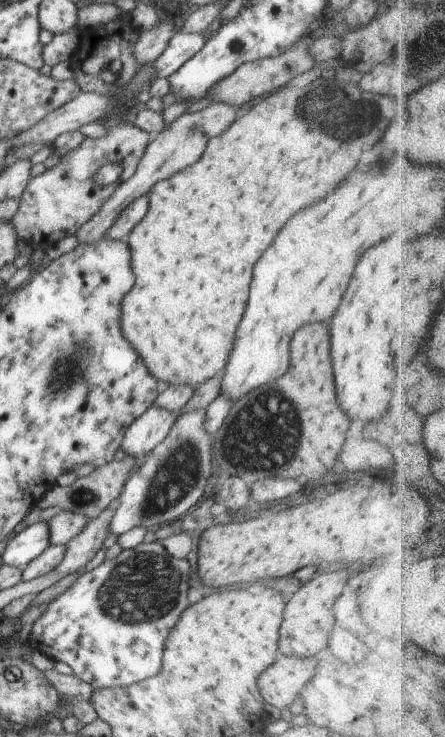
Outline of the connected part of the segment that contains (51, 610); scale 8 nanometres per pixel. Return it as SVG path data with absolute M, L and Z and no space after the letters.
M142 542L131 549L124 549L116 558L106 559L96 568L86 571L65 593L62 593L57 599L54 599L45 606L42 614L32 623L32 630L30 630L29 635L31 644L54 661L59 660L60 662L64 662L64 664L68 664L72 668L73 674L84 682L91 684L94 690L97 688L127 687L131 684L136 684L136 682L142 682L142 680L146 680L150 676L154 676L156 672L160 672L160 666L162 666L164 640L166 640L168 632L174 628L174 624L178 622L178 618L184 612L184 608L188 606L188 600L186 600L186 594L189 591L189 576L188 572L186 572L188 564L187 559L174 560L160 542Z

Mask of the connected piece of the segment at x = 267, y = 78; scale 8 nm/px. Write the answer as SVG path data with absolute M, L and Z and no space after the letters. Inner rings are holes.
M306 34L300 37L295 42L295 45L288 47L287 51L280 53L278 56L269 56L245 62L232 74L219 80L207 93L206 97L214 95L213 102L224 102L239 106L238 108L240 108L242 104L246 104L246 102L250 102L250 100L254 100L258 96L274 93L278 89L288 86L290 80L294 80L298 74L308 72L308 70L316 65L311 52L309 52L310 46L311 38Z

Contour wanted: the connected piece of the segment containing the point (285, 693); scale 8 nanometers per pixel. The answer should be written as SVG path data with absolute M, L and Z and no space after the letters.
M282 656L278 658L268 670L264 670L260 674L258 688L260 689L261 697L265 703L273 704L280 710L287 708L294 702L294 699L299 697L302 687L314 676L314 666L308 658L298 658L298 656Z

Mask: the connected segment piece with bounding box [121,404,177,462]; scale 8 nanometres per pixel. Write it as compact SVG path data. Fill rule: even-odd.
M154 404L150 405L146 412L127 428L121 444L125 454L133 456L140 462L168 436L176 418L176 412Z

